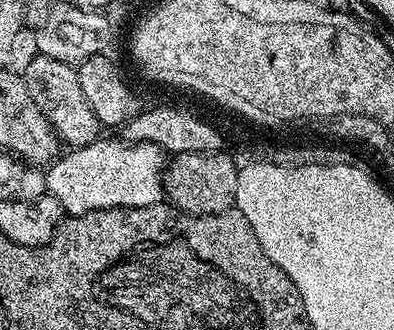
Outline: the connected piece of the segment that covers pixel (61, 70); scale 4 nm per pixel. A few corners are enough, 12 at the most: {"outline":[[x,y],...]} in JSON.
{"outline":[[33,55],[23,76],[58,142],[78,149],[103,126],[74,66]]}

